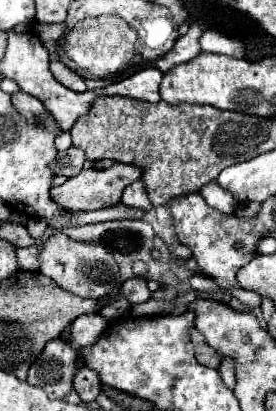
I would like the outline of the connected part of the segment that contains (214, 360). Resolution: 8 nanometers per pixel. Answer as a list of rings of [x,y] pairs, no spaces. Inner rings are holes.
[[[190,328],[190,340],[194,344],[194,350],[196,350],[196,360],[204,366],[210,366],[210,368],[218,368],[220,364],[220,356],[214,352],[214,348],[210,348],[206,344],[206,340],[202,338],[202,334],[196,330],[196,328]]]

